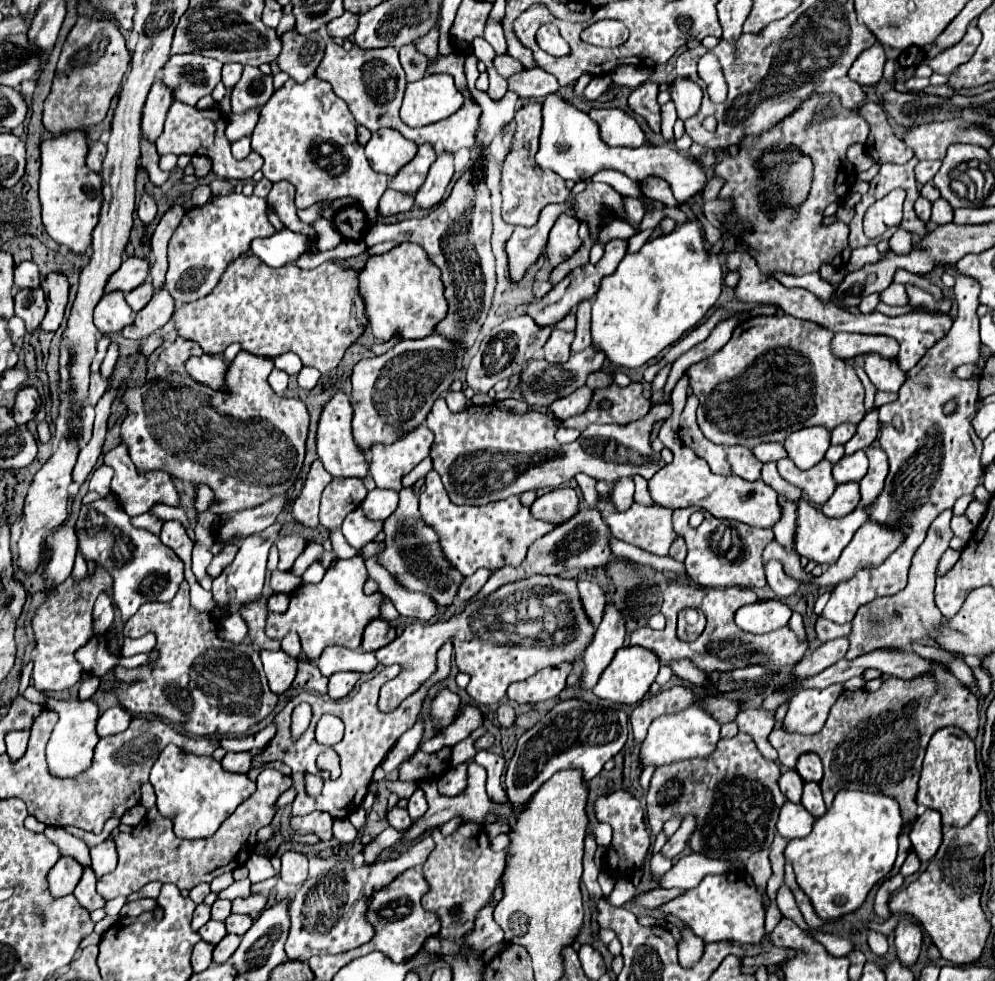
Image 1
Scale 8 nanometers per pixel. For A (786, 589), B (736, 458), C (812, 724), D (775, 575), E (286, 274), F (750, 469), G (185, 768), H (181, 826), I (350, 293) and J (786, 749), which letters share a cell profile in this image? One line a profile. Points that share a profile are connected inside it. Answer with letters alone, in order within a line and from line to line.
A D
B F
C
E I
G H
J

